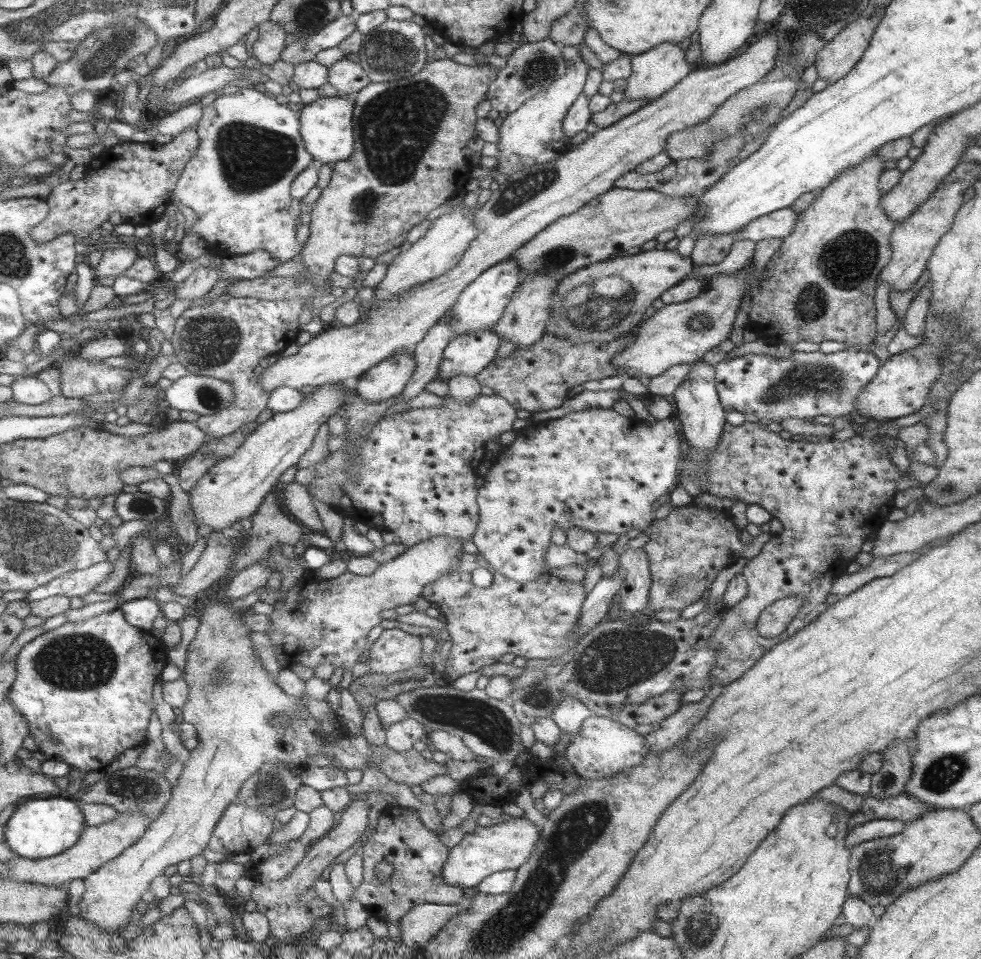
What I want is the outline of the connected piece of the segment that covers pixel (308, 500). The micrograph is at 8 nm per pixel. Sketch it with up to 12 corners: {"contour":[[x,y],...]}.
{"contour":[[282,486],[285,510],[308,531],[325,535],[325,524],[307,487]]}

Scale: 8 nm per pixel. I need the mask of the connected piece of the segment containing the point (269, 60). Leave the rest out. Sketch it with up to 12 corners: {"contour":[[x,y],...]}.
{"contour":[[266,21],[257,30],[253,56],[275,64],[286,50],[285,28]]}

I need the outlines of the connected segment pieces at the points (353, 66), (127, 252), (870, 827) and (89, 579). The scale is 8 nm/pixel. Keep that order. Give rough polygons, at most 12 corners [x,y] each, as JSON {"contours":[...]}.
{"contours":[[[343,57],[331,65],[329,83],[341,94],[369,84],[364,67]],[[140,248],[104,251],[96,278],[118,279],[137,262]],[[877,819],[850,828],[847,851],[862,842],[900,833],[904,822]],[[113,564],[72,571],[31,590],[30,603],[61,595],[89,594],[108,579]]]}

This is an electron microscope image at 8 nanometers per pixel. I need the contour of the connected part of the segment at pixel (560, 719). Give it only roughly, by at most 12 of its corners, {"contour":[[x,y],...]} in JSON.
{"contour":[[566,694],[551,717],[572,738],[593,712]]}

